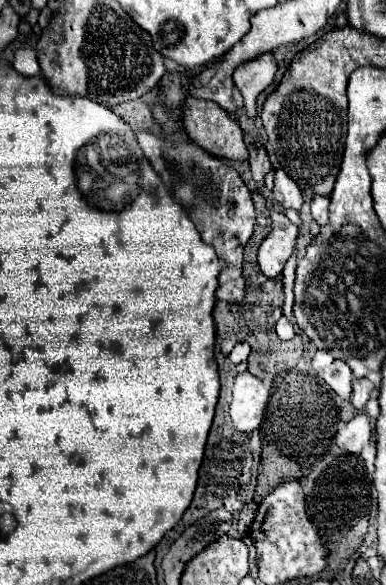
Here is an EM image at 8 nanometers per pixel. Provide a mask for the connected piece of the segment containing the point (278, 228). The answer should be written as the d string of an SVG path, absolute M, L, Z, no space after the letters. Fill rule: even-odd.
M271 213L273 229L259 247L259 269L267 277L281 275L287 259L297 243L297 225L293 225L283 213Z

